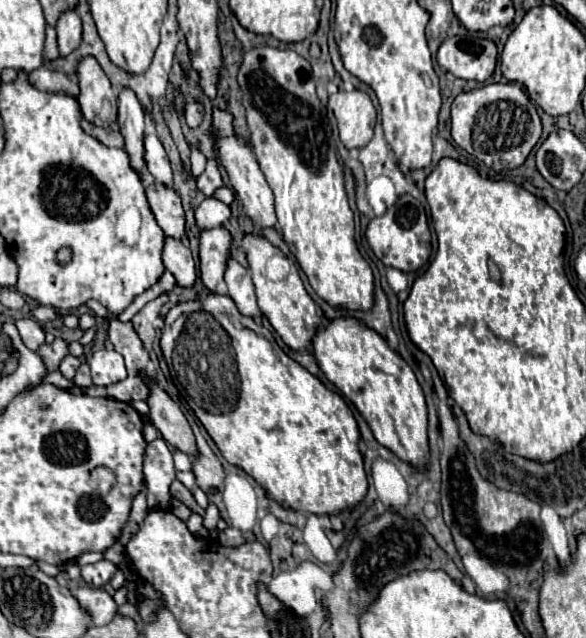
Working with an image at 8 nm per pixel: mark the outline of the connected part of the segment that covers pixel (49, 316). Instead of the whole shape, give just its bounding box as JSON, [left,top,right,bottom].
[30,305,56,323]

